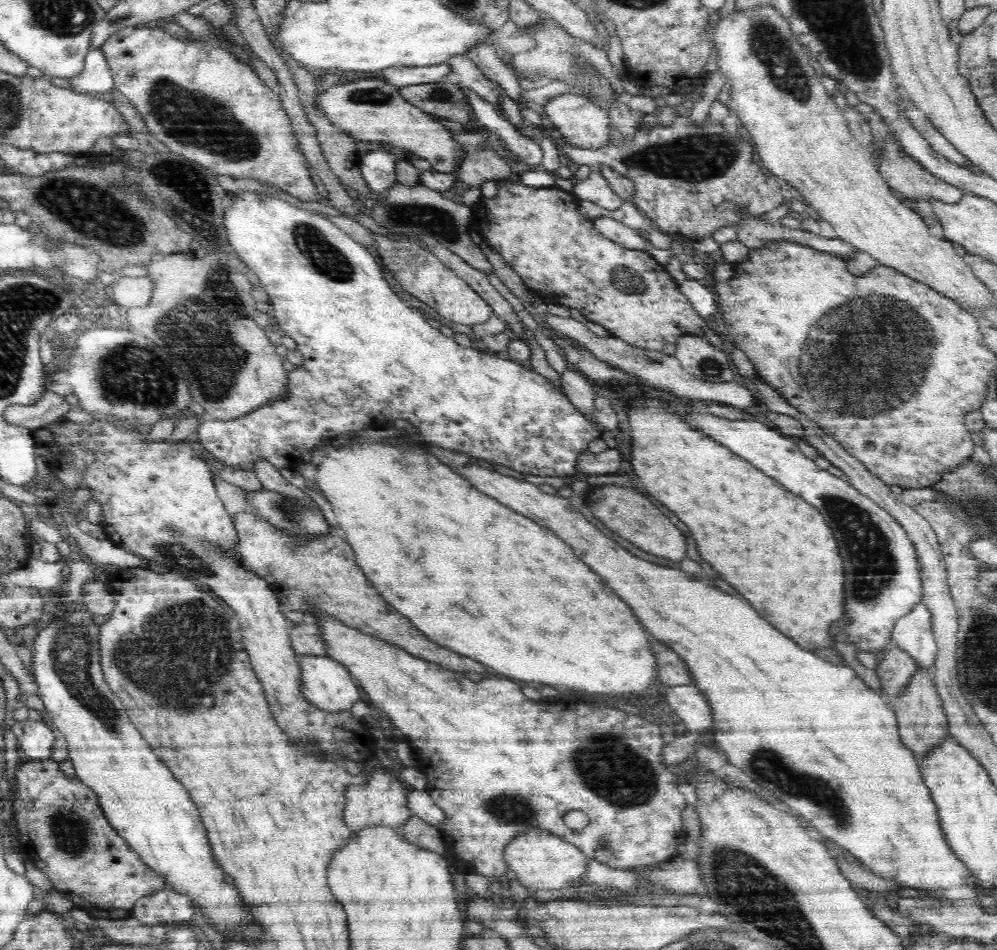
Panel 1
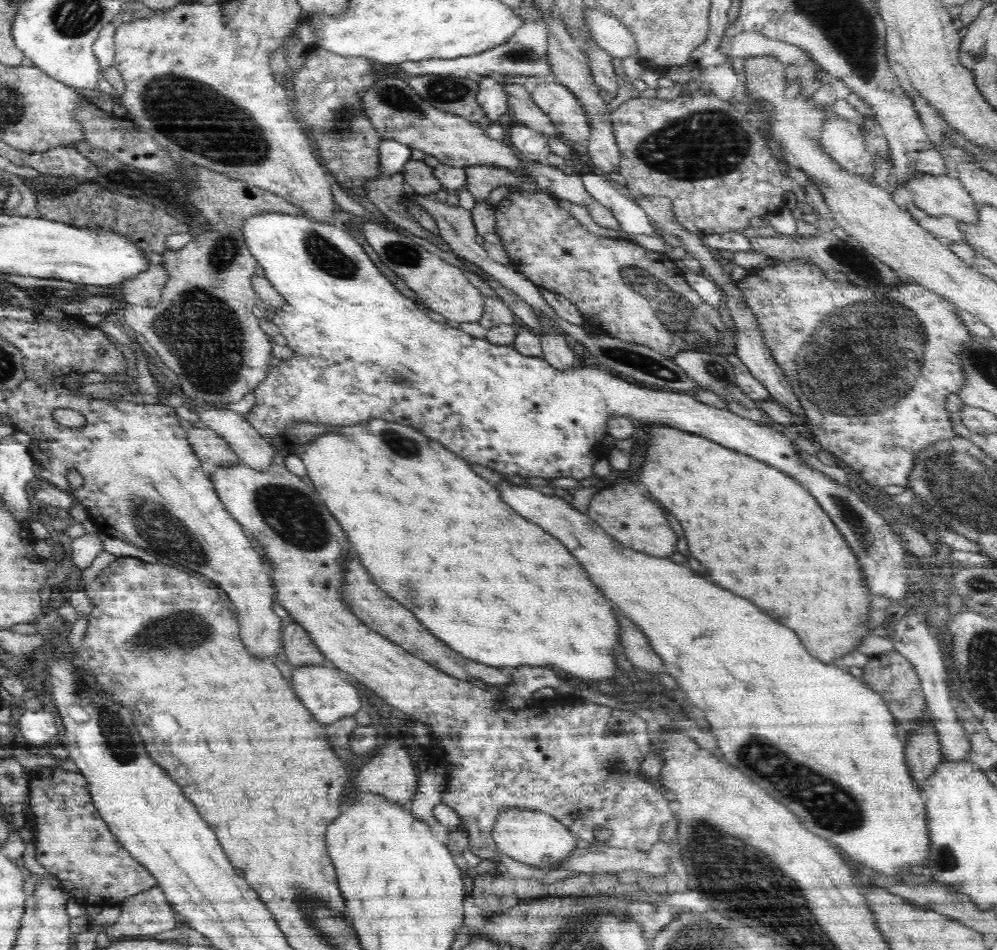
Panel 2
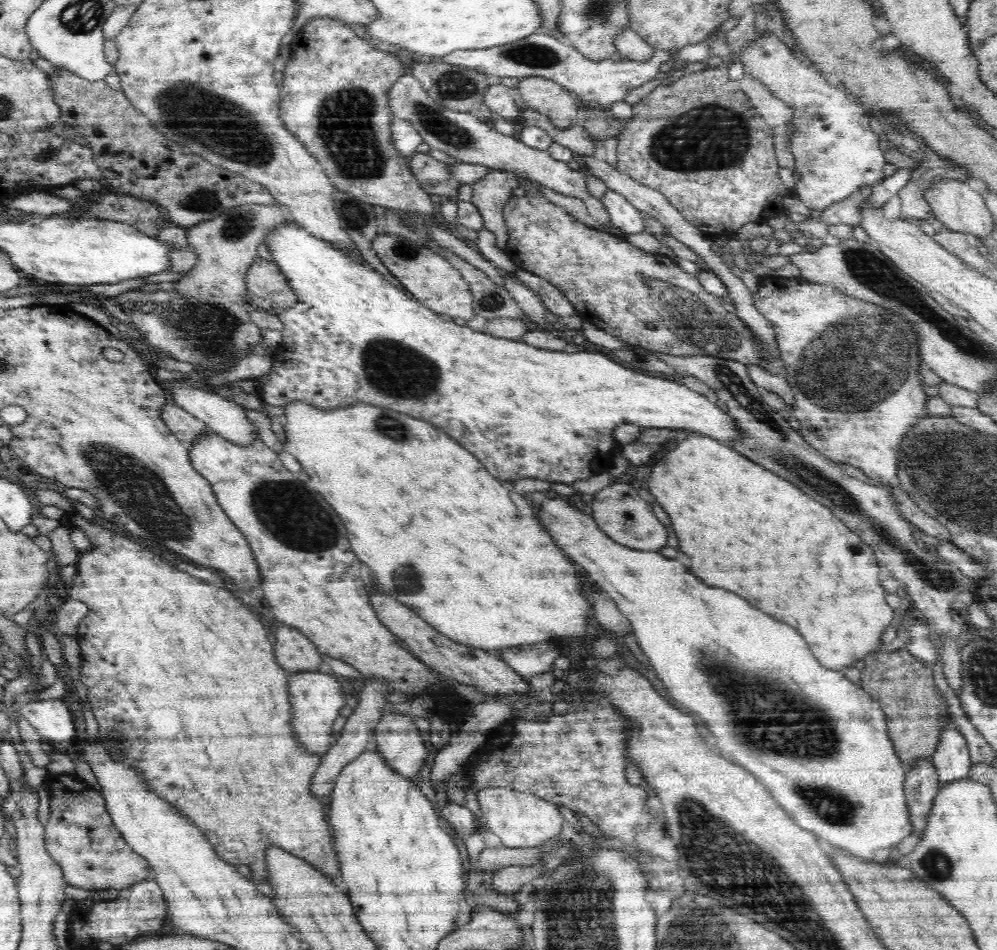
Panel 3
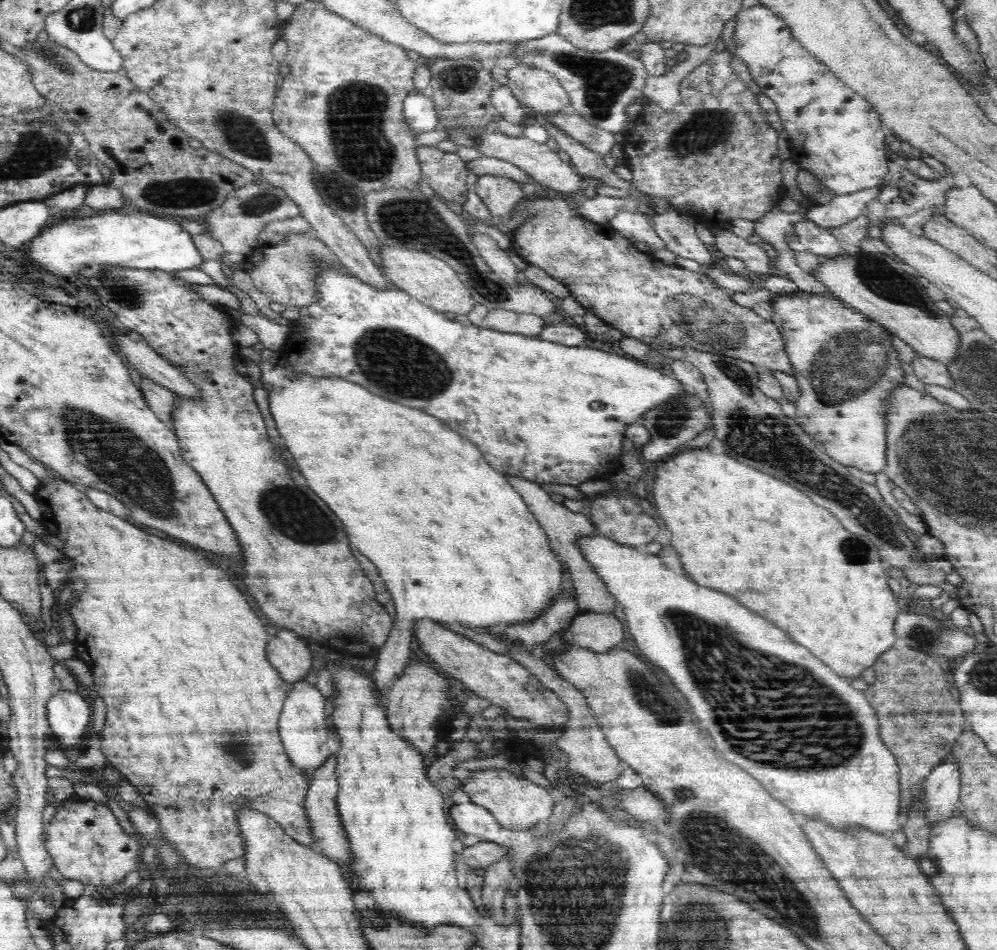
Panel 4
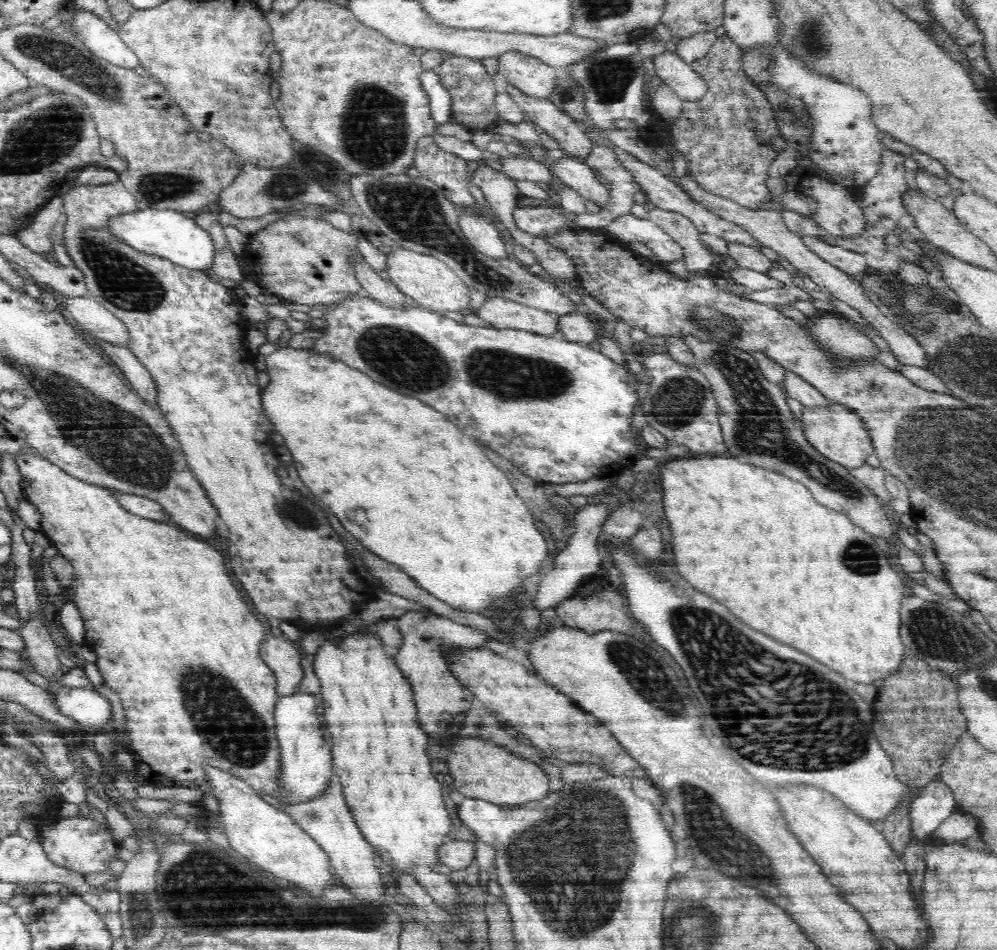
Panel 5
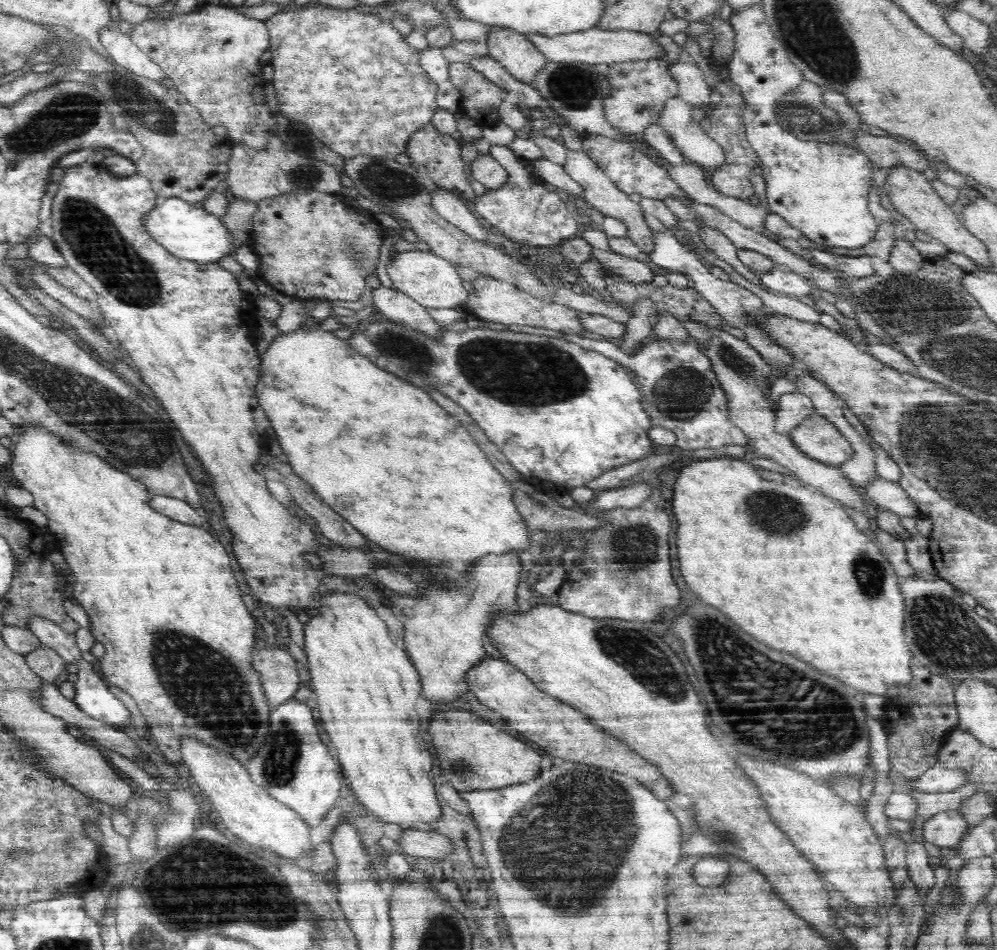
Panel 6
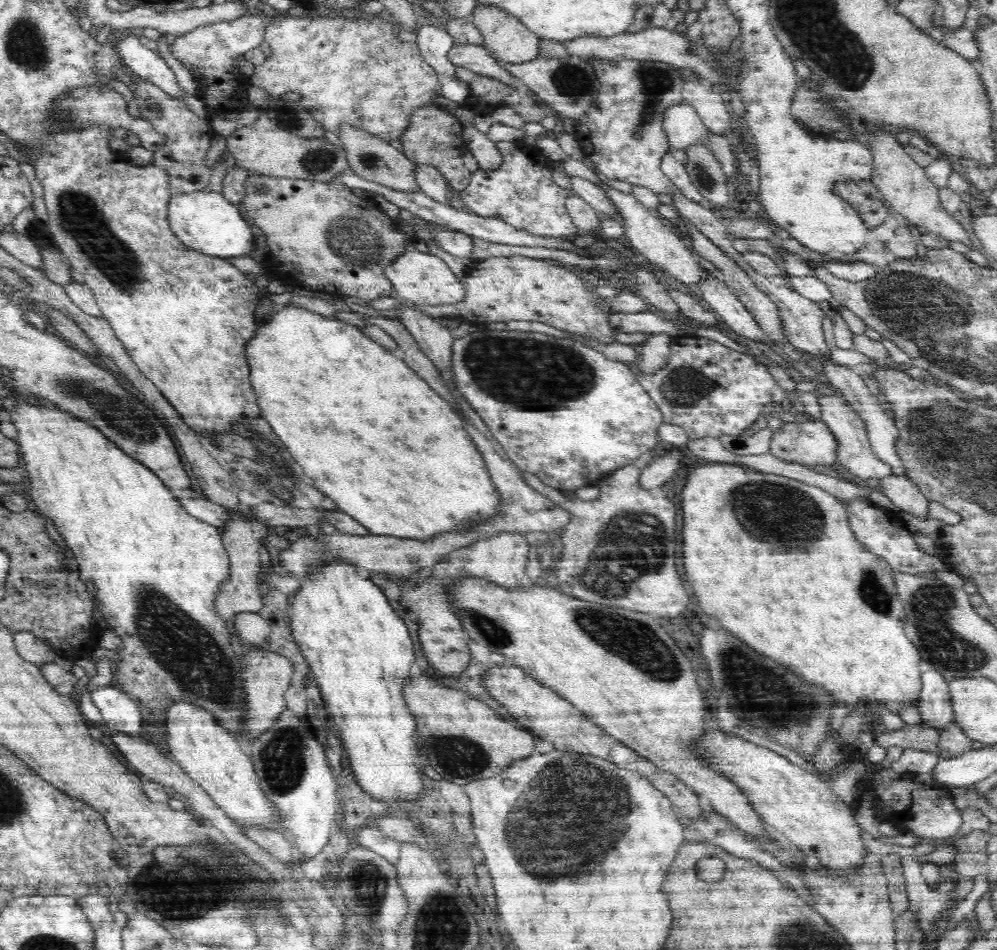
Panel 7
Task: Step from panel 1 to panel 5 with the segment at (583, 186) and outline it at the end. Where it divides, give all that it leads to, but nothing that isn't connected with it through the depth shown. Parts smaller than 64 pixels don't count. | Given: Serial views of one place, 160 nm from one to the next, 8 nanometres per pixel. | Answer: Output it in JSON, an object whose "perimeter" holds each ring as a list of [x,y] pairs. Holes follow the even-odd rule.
{"perimeter":[[[632,213],[622,215],[608,226],[610,236],[616,236],[622,243],[644,243],[653,250],[655,257],[651,260],[664,265],[667,262],[683,259],[682,247],[653,224],[650,220],[637,218]]]}

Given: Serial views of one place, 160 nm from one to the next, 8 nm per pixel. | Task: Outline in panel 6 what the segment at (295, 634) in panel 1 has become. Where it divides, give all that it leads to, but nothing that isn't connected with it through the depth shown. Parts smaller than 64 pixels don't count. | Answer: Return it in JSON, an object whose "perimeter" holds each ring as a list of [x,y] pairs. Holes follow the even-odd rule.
{"perimeter":[[[260,646],[253,652],[252,667],[261,678],[271,709],[284,705],[301,690],[296,661],[289,652]]]}

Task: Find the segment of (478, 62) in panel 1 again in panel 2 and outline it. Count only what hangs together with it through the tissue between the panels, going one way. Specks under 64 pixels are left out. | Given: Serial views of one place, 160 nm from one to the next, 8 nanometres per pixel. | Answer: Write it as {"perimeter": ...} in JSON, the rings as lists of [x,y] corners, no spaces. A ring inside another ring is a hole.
{"perimeter":[[[503,82],[503,84],[506,94],[508,95],[510,116],[513,117],[516,123],[520,122],[543,135],[548,137],[558,137],[563,140],[562,136],[558,134],[557,125],[550,120],[550,117],[538,105],[536,105],[536,101],[532,100],[529,85],[517,86],[515,84],[505,82]]]}

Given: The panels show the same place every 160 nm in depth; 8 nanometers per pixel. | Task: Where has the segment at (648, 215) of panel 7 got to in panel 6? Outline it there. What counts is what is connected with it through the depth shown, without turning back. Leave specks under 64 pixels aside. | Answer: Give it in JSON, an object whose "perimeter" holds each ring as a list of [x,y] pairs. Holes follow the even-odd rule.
{"perimeter":[[[567,149],[567,160],[563,166],[564,171],[578,182],[578,185],[584,189],[583,200],[592,205],[594,209],[603,213],[605,216],[617,218],[624,222],[624,225],[628,228],[629,234],[627,237],[633,241],[636,246],[646,254],[650,254],[655,249],[654,235],[652,230],[646,226],[646,222],[642,220],[643,209],[640,204],[632,202],[630,196],[626,195],[623,191],[620,191],[610,178],[600,169],[598,166],[588,157],[588,155],[581,149],[580,151],[573,151]]]}

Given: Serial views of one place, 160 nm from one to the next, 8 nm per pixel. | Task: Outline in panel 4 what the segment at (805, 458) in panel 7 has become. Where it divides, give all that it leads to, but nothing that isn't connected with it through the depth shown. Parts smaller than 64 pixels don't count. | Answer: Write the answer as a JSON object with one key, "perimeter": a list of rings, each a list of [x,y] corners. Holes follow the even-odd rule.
{"perimeter":[[[793,293],[786,294],[786,296],[775,295],[771,300],[772,310],[772,322],[779,327],[779,330],[783,333],[784,342],[786,342],[786,351],[788,358],[790,358],[791,365],[795,367],[795,373],[792,374],[797,380],[799,386],[799,397],[793,400],[796,405],[797,415],[795,421],[799,423],[802,430],[810,436],[814,443],[818,444],[820,448],[830,458],[833,458],[836,462],[843,464],[846,467],[853,466],[859,468],[864,472],[870,472],[876,474],[877,472],[885,472],[886,466],[886,452],[887,442],[885,439],[885,399],[892,394],[892,390],[896,386],[900,386],[904,383],[904,370],[902,369],[902,361],[900,361],[900,355],[896,351],[896,347],[892,348],[892,337],[885,326],[876,322],[874,319],[867,317],[866,315],[855,310],[853,307],[843,304],[838,298],[833,296],[823,296],[820,294],[810,293]]]}

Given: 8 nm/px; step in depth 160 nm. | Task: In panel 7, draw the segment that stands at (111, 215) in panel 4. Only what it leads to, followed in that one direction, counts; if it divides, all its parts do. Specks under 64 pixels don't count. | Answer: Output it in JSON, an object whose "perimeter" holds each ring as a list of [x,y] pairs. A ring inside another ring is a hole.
{"perimeter":[[[193,191],[191,194],[174,194],[168,202],[168,223],[171,224],[172,233],[176,239],[208,256],[228,258],[248,255],[254,250],[252,244],[253,234],[238,212],[236,205],[228,202],[224,194],[204,191]]]}

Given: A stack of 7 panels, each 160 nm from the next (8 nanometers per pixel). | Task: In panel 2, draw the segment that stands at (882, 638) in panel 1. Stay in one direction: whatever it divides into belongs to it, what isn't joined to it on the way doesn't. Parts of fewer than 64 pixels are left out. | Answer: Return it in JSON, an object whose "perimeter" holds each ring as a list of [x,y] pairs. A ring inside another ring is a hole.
{"perimeter":[[[256,213],[251,217],[245,219],[242,223],[242,235],[244,235],[244,242],[247,243],[248,250],[251,251],[252,256],[257,260],[258,264],[262,266],[265,274],[264,276],[272,283],[272,286],[284,297],[286,304],[275,312],[270,314],[270,317],[274,324],[278,326],[281,335],[287,340],[287,346],[290,346],[292,350],[296,350],[296,354],[300,358],[292,358],[292,360],[286,360],[282,366],[278,366],[278,372],[280,374],[266,374],[264,380],[256,386],[255,390],[255,404],[254,407],[245,415],[245,418],[250,426],[258,434],[261,434],[266,441],[271,444],[274,440],[279,443],[289,446],[289,443],[285,440],[284,432],[290,430],[290,424],[292,422],[306,422],[306,424],[339,424],[340,426],[354,426],[356,422],[368,422],[368,418],[388,418],[392,419],[394,422],[404,422],[404,426],[414,426],[416,430],[424,430],[424,434],[428,434],[428,438],[436,440],[436,442],[444,442],[444,446],[448,446],[448,450],[452,450],[454,454],[460,454],[460,458],[468,458],[468,462],[474,462],[479,465],[484,465],[496,472],[502,472],[508,475],[518,475],[524,478],[530,478],[532,476],[538,476],[545,479],[553,478],[575,478],[577,481],[583,478],[588,478],[594,474],[594,462],[598,460],[601,456],[599,449],[601,448],[602,439],[608,435],[606,432],[606,422],[608,422],[608,417],[624,417],[630,416],[630,419],[634,418],[636,420],[650,420],[650,422],[660,422],[660,424],[666,424],[666,427],[678,428],[678,430],[684,431],[685,433],[692,433],[693,435],[700,435],[704,438],[708,438],[713,442],[718,442],[721,446],[727,447],[730,450],[735,450],[741,452],[742,454],[748,454],[756,460],[765,462],[768,466],[772,468],[777,468],[780,472],[787,474],[790,478],[793,478],[796,482],[799,482],[818,502],[820,506],[824,508],[824,512],[828,512],[828,516],[832,518],[832,522],[836,522],[836,528],[840,530],[840,534],[844,534],[844,540],[848,542],[848,546],[852,546],[852,550],[856,550],[856,558],[860,558],[860,570],[864,570],[864,578],[868,578],[868,586],[872,586],[872,596],[886,596],[891,600],[892,608],[896,609],[899,605],[906,603],[910,600],[910,585],[913,582],[913,577],[906,573],[908,570],[908,556],[906,556],[906,549],[902,547],[902,543],[896,540],[893,536],[892,529],[888,529],[888,523],[884,521],[884,518],[880,517],[880,514],[876,513],[876,510],[872,507],[866,505],[864,499],[860,498],[860,495],[856,495],[854,491],[848,490],[848,487],[841,485],[832,479],[814,471],[814,469],[808,468],[808,465],[804,465],[804,461],[800,460],[797,456],[797,448],[791,438],[786,437],[780,429],[774,429],[766,425],[760,425],[756,421],[751,421],[732,411],[726,409],[720,409],[719,407],[708,406],[707,403],[700,402],[699,399],[694,400],[694,397],[690,393],[686,392],[662,392],[660,390],[652,390],[652,388],[642,388],[642,385],[636,386],[636,384],[628,384],[626,380],[620,380],[604,370],[598,370],[596,366],[592,368],[580,368],[580,370],[574,370],[574,372],[566,372],[565,370],[560,370],[559,367],[554,367],[551,363],[545,360],[538,360],[538,357],[532,355],[520,354],[515,347],[510,344],[499,344],[488,342],[487,339],[478,339],[472,336],[468,336],[460,328],[450,328],[446,323],[438,324],[438,318],[435,316],[430,320],[430,312],[428,308],[424,306],[418,306],[414,304],[412,300],[404,298],[404,294],[398,292],[390,279],[384,276],[380,272],[380,269],[375,265],[373,260],[366,254],[364,247],[358,243],[356,238],[353,238],[348,232],[340,230],[333,224],[326,224],[322,222],[317,222],[316,220],[311,220],[310,217],[302,216],[292,216],[290,214],[284,213]],[[306,374],[312,374],[316,376],[316,384],[310,384],[306,386],[304,384],[304,378]]]}

